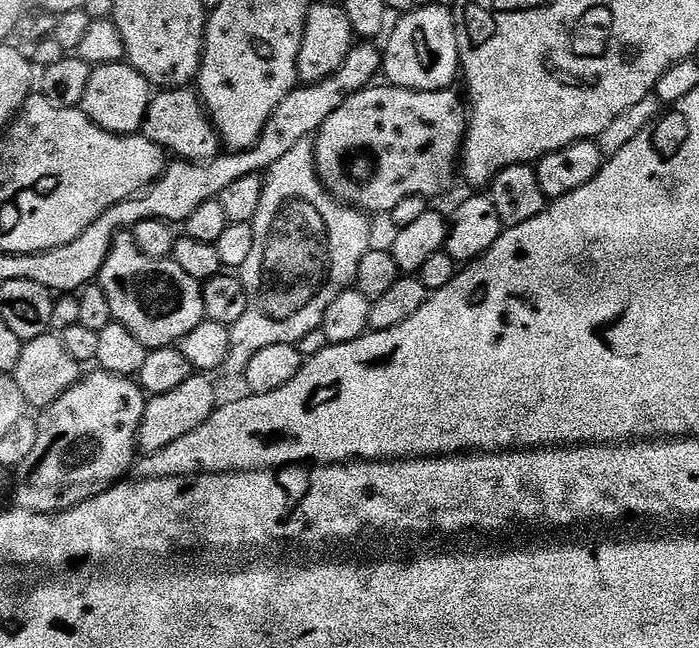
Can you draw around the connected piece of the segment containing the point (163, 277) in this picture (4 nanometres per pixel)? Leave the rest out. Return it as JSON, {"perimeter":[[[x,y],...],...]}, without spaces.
{"perimeter":[[[117,235],[100,271],[98,283],[100,289],[106,294],[106,302],[110,302],[113,321],[126,326],[126,330],[130,330],[130,334],[134,334],[134,338],[138,338],[138,342],[142,342],[142,346],[150,350],[179,345],[180,340],[186,338],[190,330],[194,330],[194,326],[198,326],[206,319],[201,281],[190,278],[190,274],[186,274],[186,270],[182,270],[182,266],[178,266],[171,258],[159,260],[142,254],[142,250],[136,245],[135,235]]]}

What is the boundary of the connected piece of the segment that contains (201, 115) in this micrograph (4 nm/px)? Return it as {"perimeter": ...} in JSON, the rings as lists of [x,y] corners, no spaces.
{"perimeter":[[[188,86],[160,90],[153,95],[148,106],[148,117],[144,119],[142,135],[163,148],[165,153],[190,160],[194,164],[207,164],[222,152],[222,141],[212,127],[212,121],[199,95]]]}

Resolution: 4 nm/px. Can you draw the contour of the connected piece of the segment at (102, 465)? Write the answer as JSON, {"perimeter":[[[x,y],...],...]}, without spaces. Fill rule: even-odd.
{"perimeter":[[[93,370],[85,375],[66,394],[39,413],[36,425],[38,439],[34,451],[14,469],[15,507],[27,512],[65,512],[90,498],[105,492],[117,480],[129,475],[138,456],[136,435],[142,422],[146,393],[135,379]]]}

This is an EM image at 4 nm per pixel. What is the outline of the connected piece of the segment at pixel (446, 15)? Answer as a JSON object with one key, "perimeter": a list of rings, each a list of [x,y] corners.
{"perimeter":[[[429,2],[426,6],[405,12],[391,25],[388,45],[382,48],[382,76],[389,85],[419,92],[443,92],[451,89],[461,71],[456,23],[452,8]]]}

